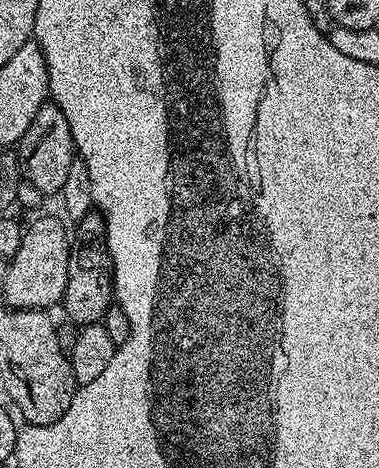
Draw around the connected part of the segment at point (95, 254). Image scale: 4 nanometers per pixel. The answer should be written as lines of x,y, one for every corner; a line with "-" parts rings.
90,212
75,224
71,234
64,317
78,327
92,326
104,319
107,308
114,302
113,261
105,247
105,223
100,213

